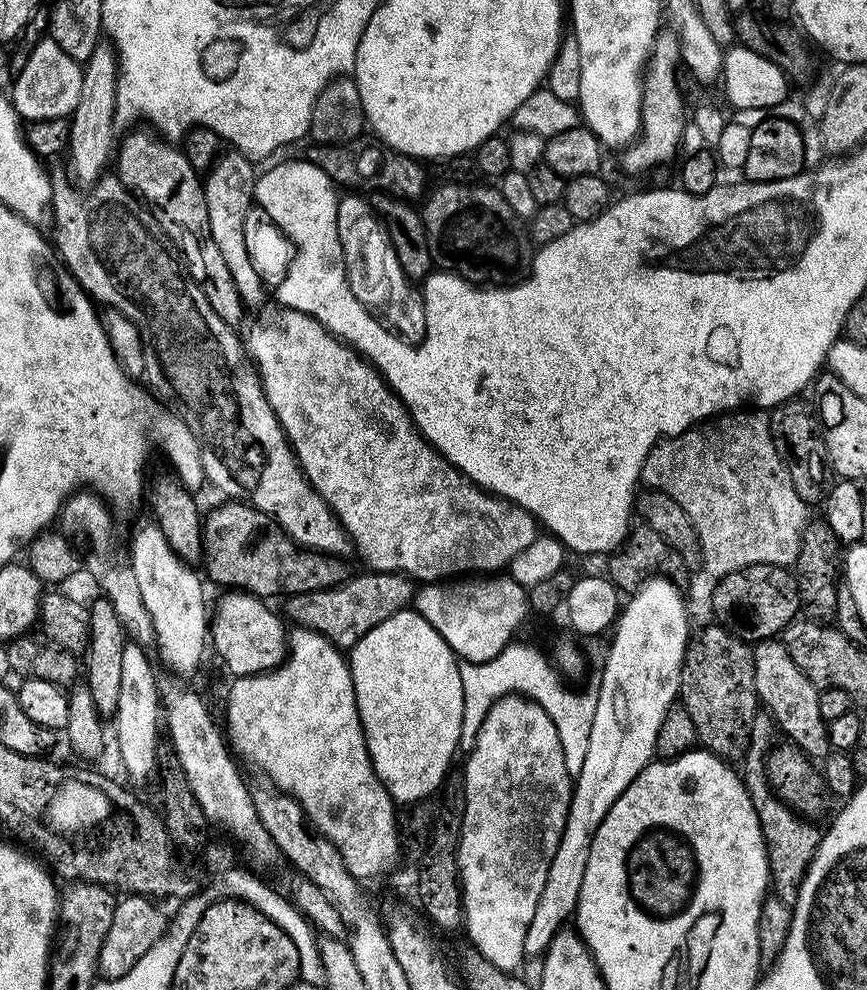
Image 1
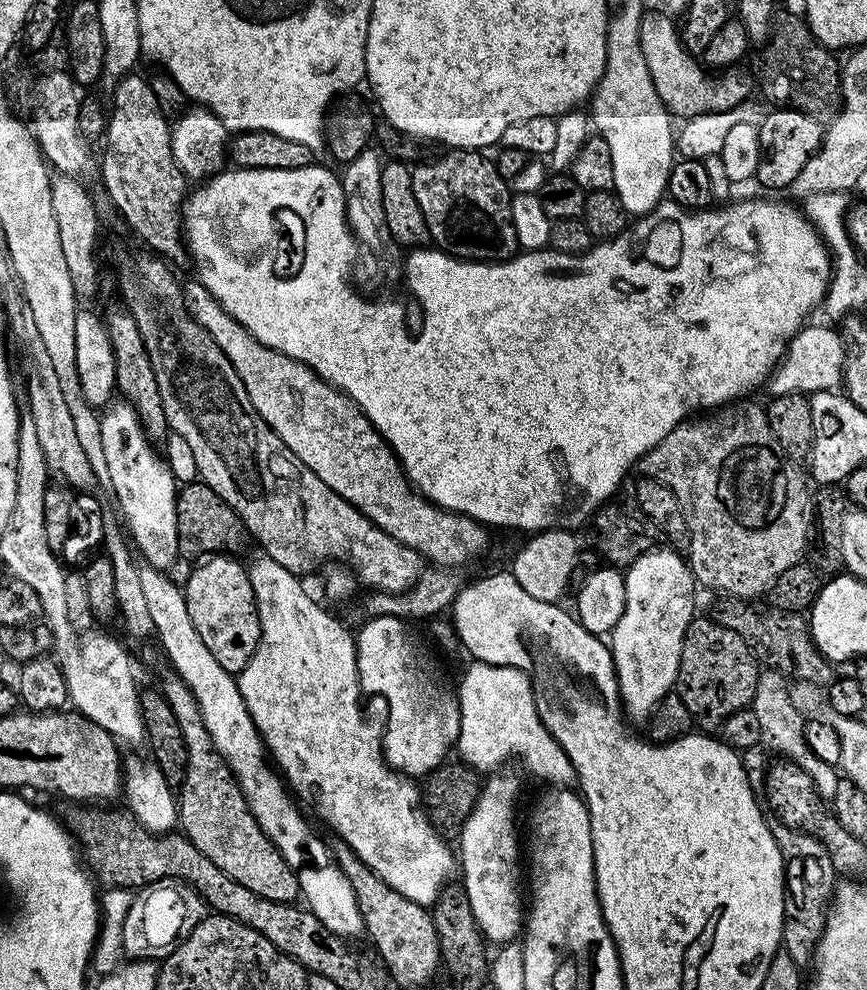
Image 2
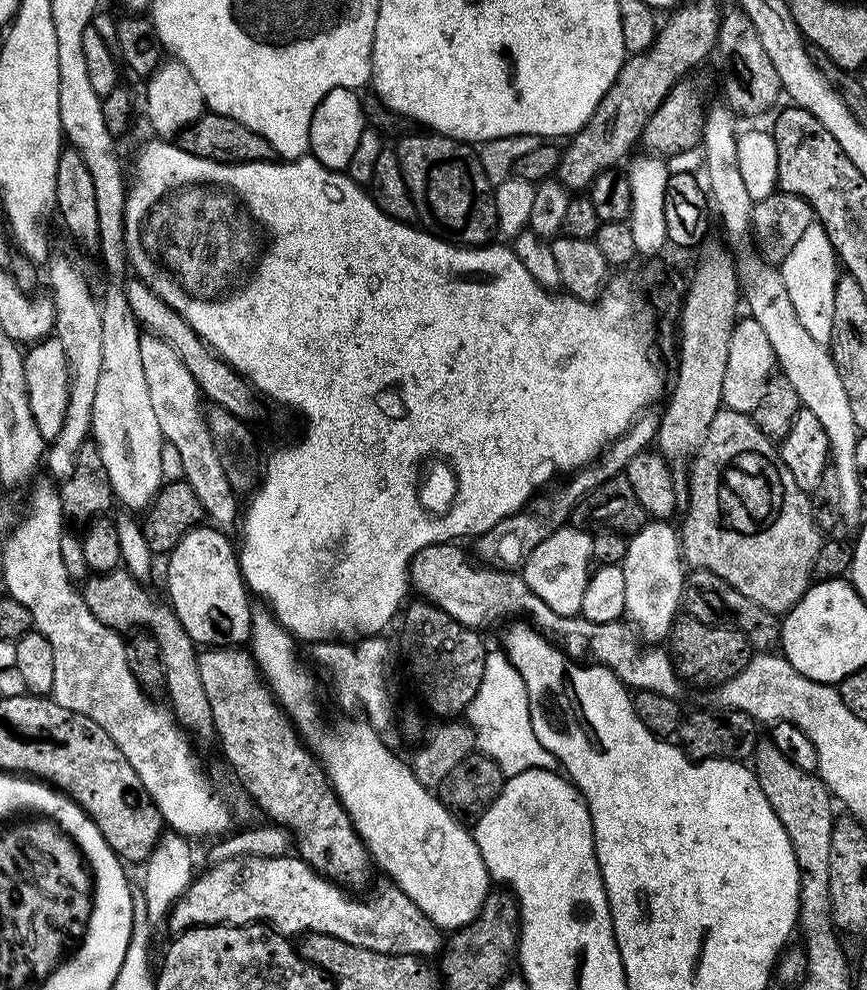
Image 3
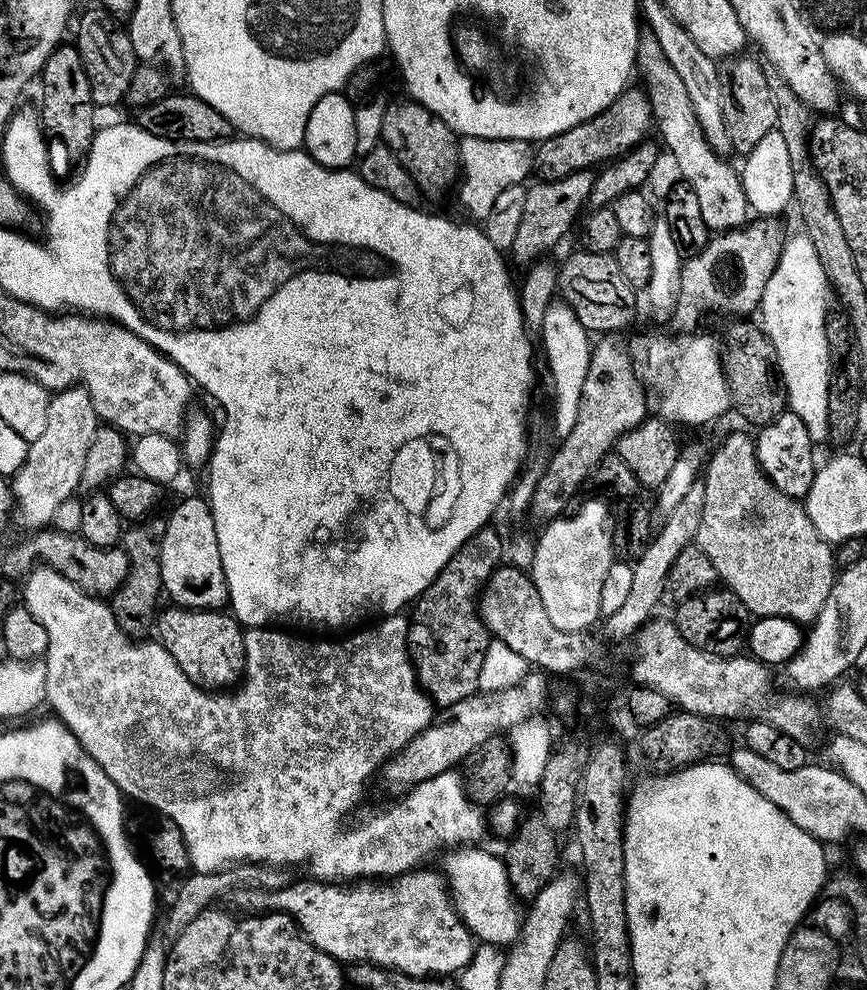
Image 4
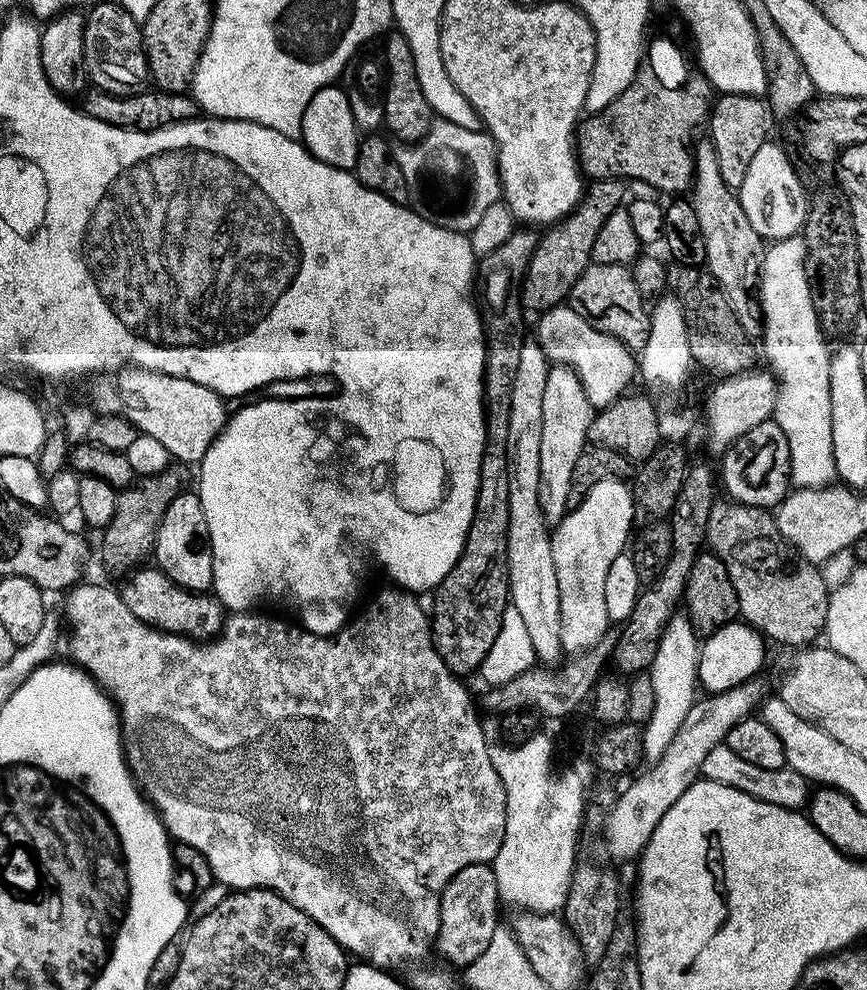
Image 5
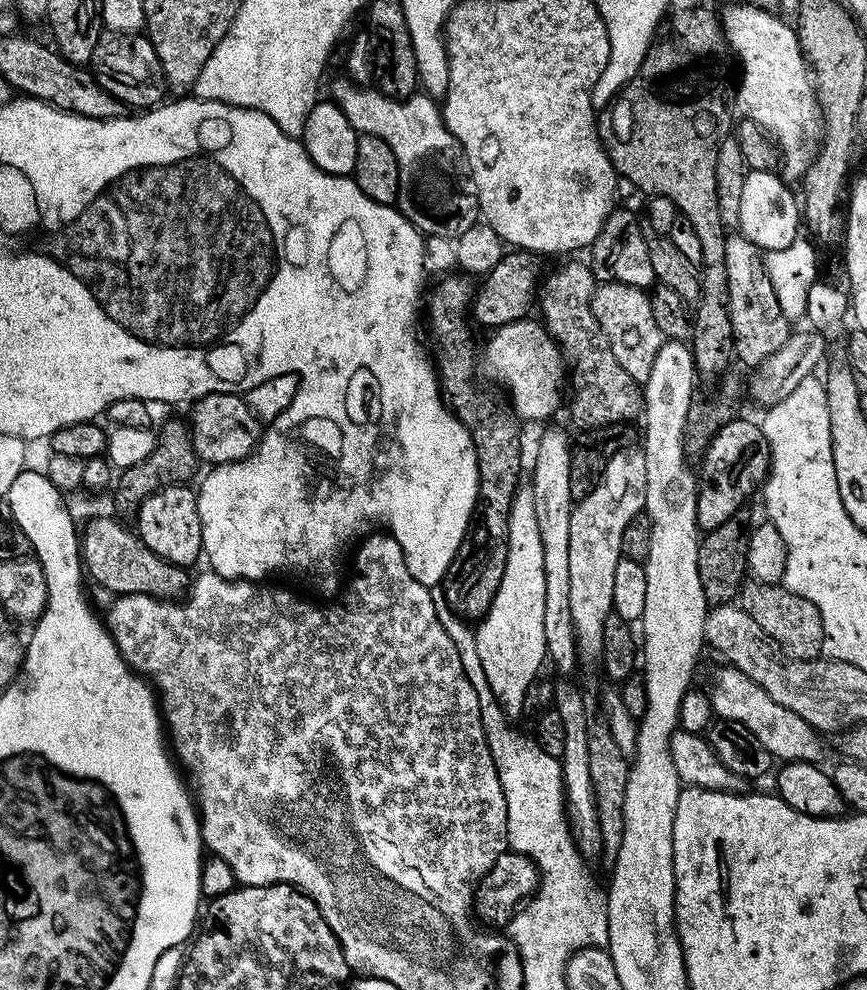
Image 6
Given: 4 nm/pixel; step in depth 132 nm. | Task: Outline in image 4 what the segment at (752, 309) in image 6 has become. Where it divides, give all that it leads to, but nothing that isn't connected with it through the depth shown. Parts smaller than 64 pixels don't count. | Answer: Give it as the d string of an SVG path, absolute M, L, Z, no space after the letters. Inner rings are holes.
M647 30L641 31L640 37L638 38L638 46L636 47L636 68L638 69L638 76L641 76L644 81L642 81L642 87L645 92L648 93L648 101L650 102L650 106L652 107L652 118L654 121L655 131L658 133L660 131L660 136L664 139L663 147L666 149L668 147L668 152L672 155L672 160L676 163L676 168L680 171L679 179L683 181L683 183L688 184L694 190L694 194L698 194L698 206L702 209L702 222L706 222L706 226L708 227L709 233L719 234L725 230L735 230L737 228L743 228L745 224L749 223L750 220L750 209L748 206L748 199L746 198L746 190L742 186L742 182L740 181L740 173L734 167L731 168L730 165L727 164L725 157L713 150L710 146L710 142L706 142L706 138L702 134L702 126L698 122L698 118L694 112L694 105L690 102L690 94L686 90L686 85L683 84L682 78L678 78L677 72L674 70L674 66L670 66L670 62L666 59L666 54L662 50L661 43L658 42L658 38L654 38L654 34Z

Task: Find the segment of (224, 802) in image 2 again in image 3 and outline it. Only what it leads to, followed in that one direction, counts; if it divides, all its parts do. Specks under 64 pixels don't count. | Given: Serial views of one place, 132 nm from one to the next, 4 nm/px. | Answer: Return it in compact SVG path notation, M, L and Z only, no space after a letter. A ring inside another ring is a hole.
M118 567L112 572L89 575L83 581L82 595L90 614L94 614L94 618L98 618L102 626L114 628L121 634L143 630L154 638L154 642L158 644L158 654L164 671L163 691L168 692L167 703L171 707L172 715L176 717L176 723L193 737L211 737L212 715L210 702L206 699L206 690L202 687L202 678L198 675L197 645L193 644L190 634L186 634L182 622L178 622L175 610L163 599L155 600L144 587L135 576L131 576L123 567Z

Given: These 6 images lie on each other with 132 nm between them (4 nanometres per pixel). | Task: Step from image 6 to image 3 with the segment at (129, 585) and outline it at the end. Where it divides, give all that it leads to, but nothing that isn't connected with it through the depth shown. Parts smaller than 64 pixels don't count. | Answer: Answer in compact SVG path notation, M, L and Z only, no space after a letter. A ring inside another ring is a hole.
M244 646L205 647L197 655L196 661L198 675L202 678L202 687L206 690L206 699L210 702L215 739L220 739L220 748L224 751L233 774L248 791L249 798L268 815L265 817L271 823L278 824L291 833L294 837L295 851L311 868L315 868L317 872L341 886L362 883L368 876L368 868L370 869L368 849L360 841L360 836L352 825L352 819L340 804L336 793L332 791L320 762L302 743L291 719L273 696L272 689L262 679L251 651Z

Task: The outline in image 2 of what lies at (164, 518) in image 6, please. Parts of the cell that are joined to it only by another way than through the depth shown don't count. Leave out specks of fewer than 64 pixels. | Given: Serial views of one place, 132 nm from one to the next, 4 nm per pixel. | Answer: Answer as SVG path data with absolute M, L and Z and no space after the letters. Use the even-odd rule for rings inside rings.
M212 554L200 563L182 584L190 622L194 622L194 630L198 630L202 642L206 642L222 670L239 674L251 662L260 641L260 619L248 569L228 554Z

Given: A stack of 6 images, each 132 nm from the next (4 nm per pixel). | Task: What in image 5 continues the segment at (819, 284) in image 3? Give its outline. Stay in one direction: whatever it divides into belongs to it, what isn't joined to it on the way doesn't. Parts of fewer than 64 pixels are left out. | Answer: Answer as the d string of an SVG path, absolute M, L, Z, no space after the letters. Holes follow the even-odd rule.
M803 235L787 236L785 240L775 241L765 251L764 267L760 269L758 295L760 308L764 311L762 352L768 355L771 371L774 373L779 388L777 390L774 419L782 426L786 442L790 442L790 470L795 477L796 488L827 488L837 479L836 463L832 453L832 431L830 430L830 348L827 348L826 337L821 332L815 308L811 304L811 287L808 285L804 259L807 248Z

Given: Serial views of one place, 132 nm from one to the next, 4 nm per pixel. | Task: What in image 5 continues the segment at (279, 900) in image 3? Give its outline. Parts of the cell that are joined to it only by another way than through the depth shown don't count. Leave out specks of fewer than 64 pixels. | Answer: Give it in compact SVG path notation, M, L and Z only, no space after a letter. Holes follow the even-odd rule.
M491 863L462 866L440 895L440 929L434 941L435 951L441 952L449 965L457 964L458 969L466 969L485 953L498 927L500 906L502 899Z

